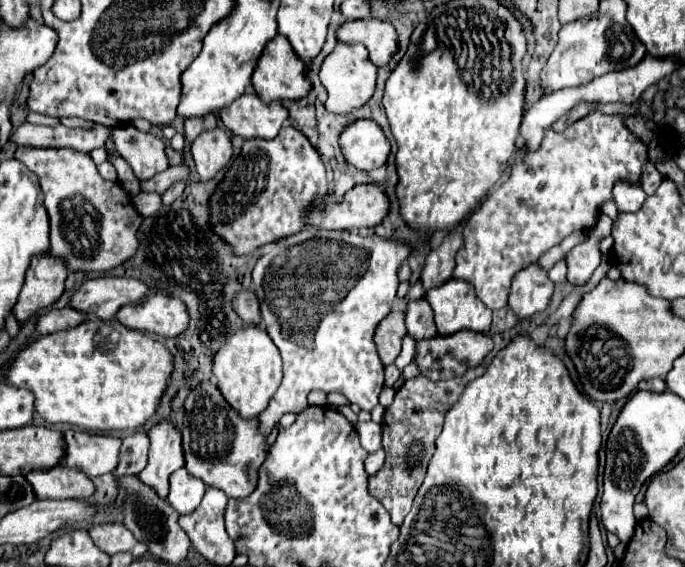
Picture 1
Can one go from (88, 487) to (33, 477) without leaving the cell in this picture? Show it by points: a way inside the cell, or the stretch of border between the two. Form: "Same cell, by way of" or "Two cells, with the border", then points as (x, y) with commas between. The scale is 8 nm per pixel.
Same cell, by way of (55, 489)

